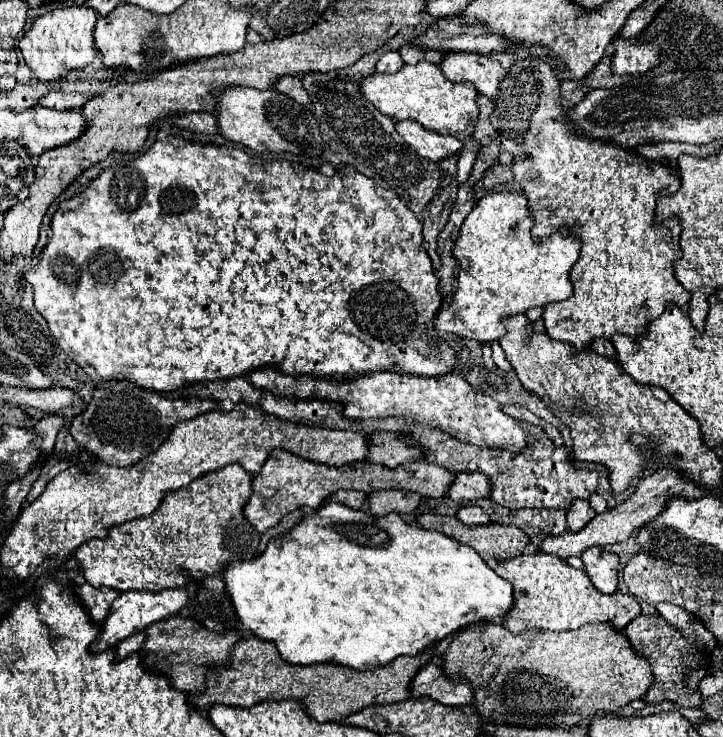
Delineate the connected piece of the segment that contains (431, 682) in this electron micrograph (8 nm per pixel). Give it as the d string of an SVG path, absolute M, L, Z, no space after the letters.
M436 664L424 666L412 680L412 698L430 696L444 706L472 704L472 688L464 680L448 680L444 668Z

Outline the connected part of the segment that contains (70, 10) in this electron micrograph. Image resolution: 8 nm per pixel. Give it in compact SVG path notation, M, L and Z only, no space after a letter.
M78 4L78 6L60 6L48 14L34 18L32 28L20 38L18 48L26 64L32 70L34 80L60 80L68 74L70 68L84 68L96 56L94 46L94 24L96 12L92 8Z

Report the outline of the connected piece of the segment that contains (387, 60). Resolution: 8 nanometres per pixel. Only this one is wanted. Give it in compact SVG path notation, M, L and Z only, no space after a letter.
M386 52L376 64L376 72L382 72L382 74L394 74L400 68L402 68L402 58L398 52Z

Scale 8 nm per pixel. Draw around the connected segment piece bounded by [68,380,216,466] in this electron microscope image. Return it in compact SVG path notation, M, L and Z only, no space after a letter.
M114 380L96 386L86 410L72 420L68 432L76 440L78 448L88 450L98 462L108 466L130 466L158 450L168 436L168 426L172 430L178 422L190 420L214 408L212 400L166 398L160 392L140 388L128 380Z

